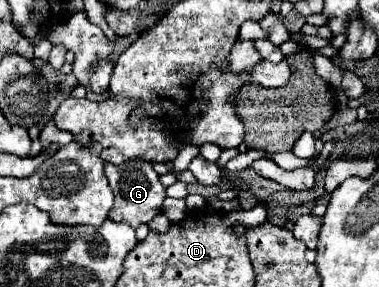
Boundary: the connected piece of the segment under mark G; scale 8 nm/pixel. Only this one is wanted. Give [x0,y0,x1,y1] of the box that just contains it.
[106,159,166,227]

